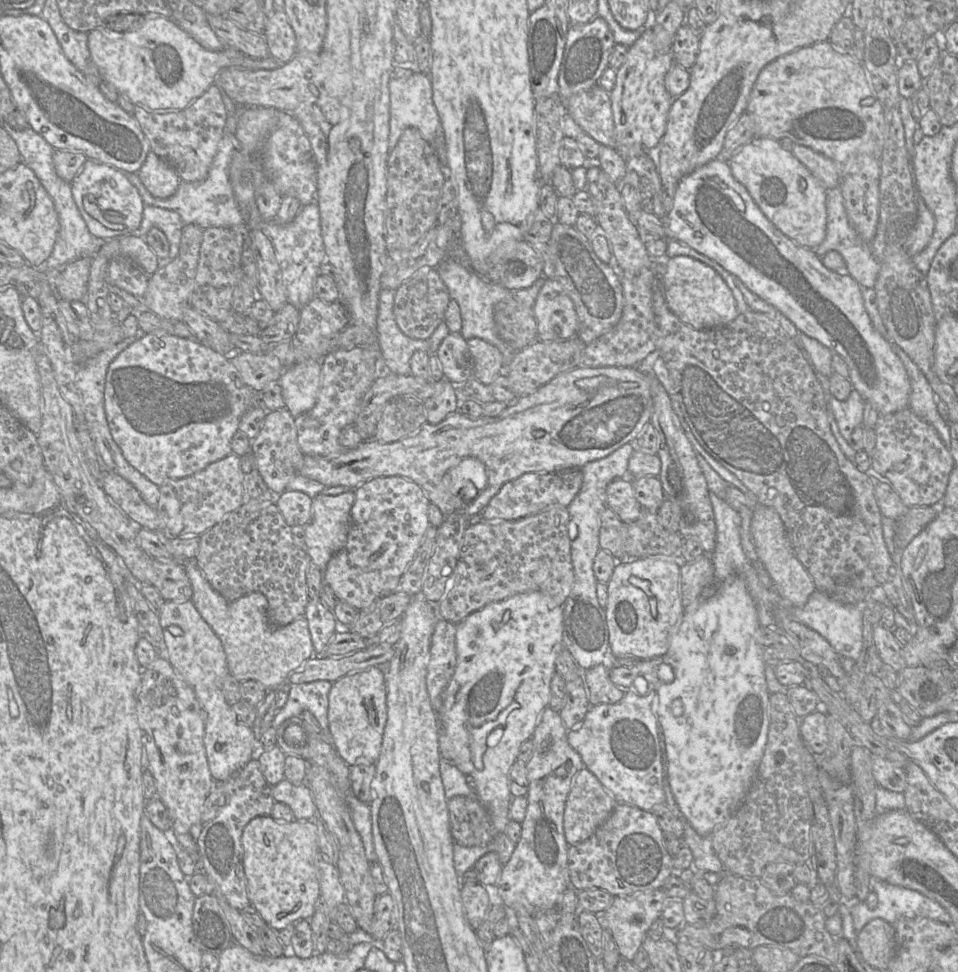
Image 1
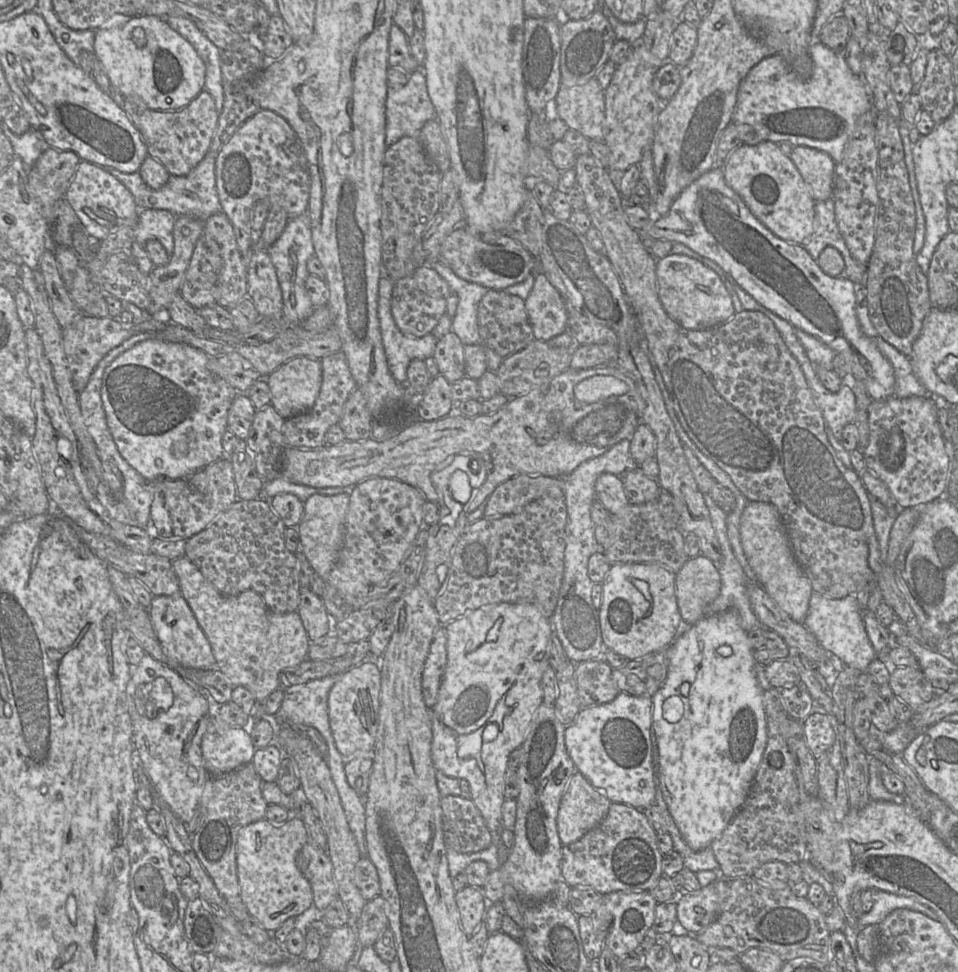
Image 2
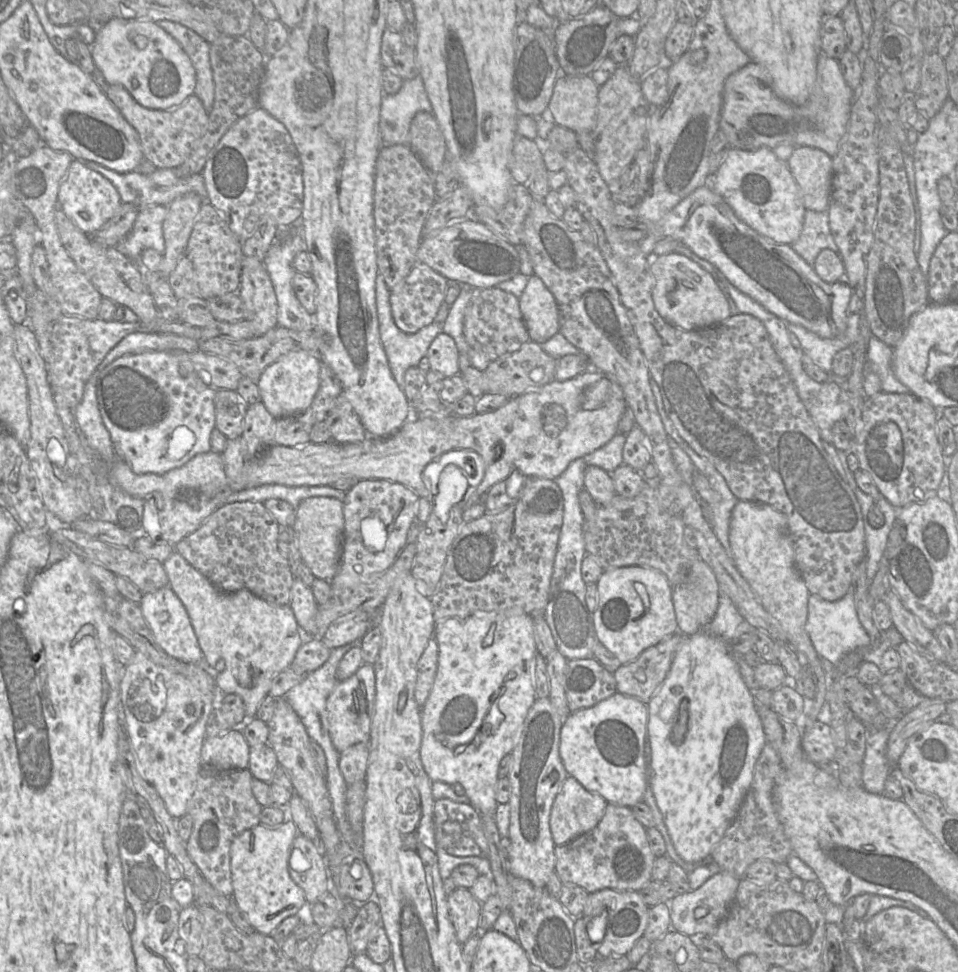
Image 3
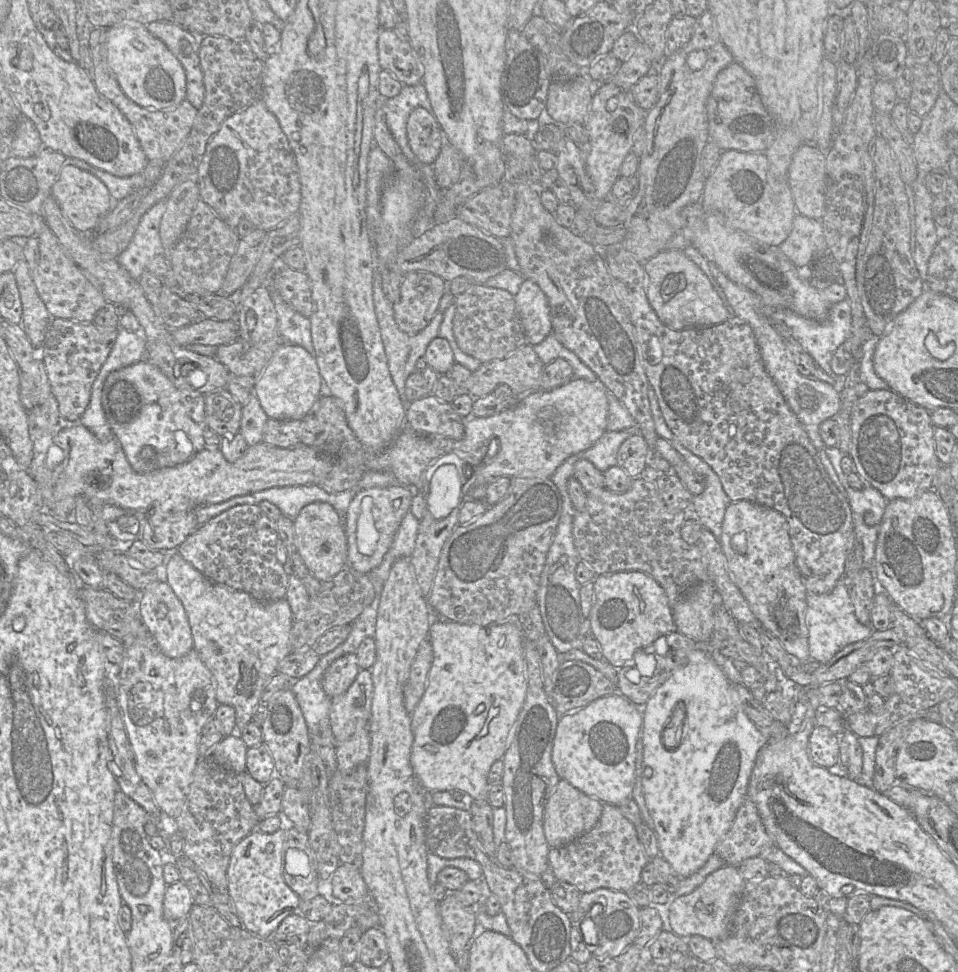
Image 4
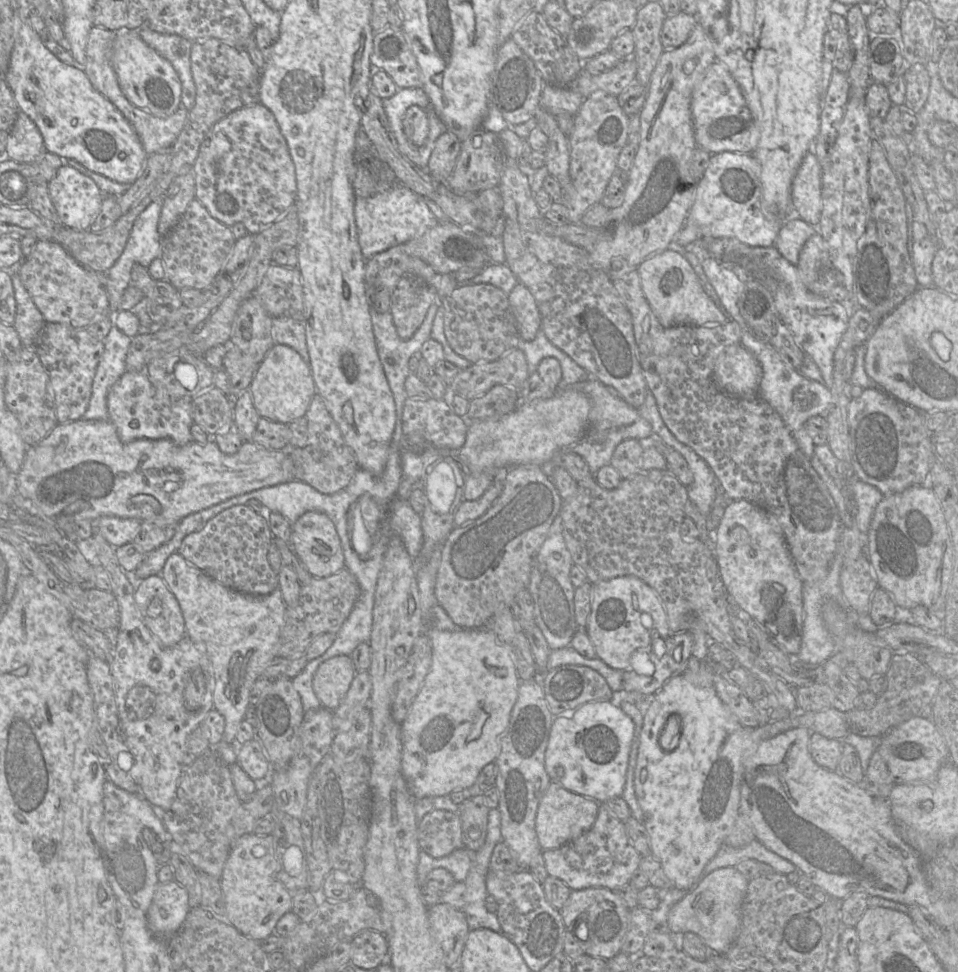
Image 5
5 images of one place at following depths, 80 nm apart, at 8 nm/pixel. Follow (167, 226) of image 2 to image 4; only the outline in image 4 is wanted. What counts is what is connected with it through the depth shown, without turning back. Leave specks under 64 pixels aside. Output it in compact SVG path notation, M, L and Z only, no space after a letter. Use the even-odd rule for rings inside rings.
M165 198L149 208L141 217L130 243L116 259L134 279L141 276L153 257L165 256L159 229L166 209L167 199Z

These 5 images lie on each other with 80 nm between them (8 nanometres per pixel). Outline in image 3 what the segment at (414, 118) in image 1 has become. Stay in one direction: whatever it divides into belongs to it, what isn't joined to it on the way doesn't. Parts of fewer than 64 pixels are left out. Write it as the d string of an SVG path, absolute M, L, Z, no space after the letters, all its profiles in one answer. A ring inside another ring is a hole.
M420 75L405 80L395 94L383 94L380 108L380 135L382 147L410 145L410 124L418 112L432 113L423 80Z

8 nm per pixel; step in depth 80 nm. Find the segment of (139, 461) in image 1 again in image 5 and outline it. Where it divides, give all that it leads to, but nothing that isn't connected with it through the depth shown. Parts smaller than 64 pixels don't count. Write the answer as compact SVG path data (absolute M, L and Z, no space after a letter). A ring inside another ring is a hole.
M126 371L111 386L107 394L108 419L116 427L123 443L137 439L169 439L177 445L193 441L190 428L192 420L192 397L171 401L170 407L158 407L155 402L156 389L144 372Z

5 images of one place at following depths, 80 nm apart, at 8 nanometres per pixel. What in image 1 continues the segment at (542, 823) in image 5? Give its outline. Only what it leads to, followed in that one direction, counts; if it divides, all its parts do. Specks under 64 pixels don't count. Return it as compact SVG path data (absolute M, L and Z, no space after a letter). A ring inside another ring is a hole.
M587 768L573 779L564 811L564 834L569 846L590 838L606 821L617 801Z

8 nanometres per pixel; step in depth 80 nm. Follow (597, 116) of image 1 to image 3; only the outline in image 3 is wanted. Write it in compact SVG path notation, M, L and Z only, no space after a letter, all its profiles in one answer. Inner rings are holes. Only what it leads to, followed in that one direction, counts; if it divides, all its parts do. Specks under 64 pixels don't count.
M560 75L548 104L555 124L574 132L591 132L596 126L598 90L590 75Z

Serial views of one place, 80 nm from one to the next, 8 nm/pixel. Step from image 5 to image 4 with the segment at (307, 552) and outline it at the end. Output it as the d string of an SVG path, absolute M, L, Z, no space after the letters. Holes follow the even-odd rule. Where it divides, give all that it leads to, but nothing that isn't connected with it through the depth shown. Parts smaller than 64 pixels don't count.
M313 502L304 506L293 519L293 538L297 552L309 573L319 581L334 577L347 563L345 528L336 510L326 502Z

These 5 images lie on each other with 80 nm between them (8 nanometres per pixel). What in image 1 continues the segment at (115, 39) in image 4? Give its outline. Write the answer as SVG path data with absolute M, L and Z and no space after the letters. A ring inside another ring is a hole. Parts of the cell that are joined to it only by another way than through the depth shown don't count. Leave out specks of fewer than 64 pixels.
M147 13L143 17L137 30L126 31L119 39L109 39L98 29L91 30L88 32L88 49L102 78L135 106L144 107L148 112L183 111L216 83L223 69L242 66L248 56L230 47L219 52L208 51L172 18L156 13Z

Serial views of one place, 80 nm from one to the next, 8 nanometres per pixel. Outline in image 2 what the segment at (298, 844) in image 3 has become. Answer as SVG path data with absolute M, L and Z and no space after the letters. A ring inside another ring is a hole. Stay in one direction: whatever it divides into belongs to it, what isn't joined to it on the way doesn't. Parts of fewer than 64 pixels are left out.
M308 841L300 850L308 860L308 867L302 871L310 883L313 903L319 910L324 910L338 897L337 884L333 875L333 865L326 852Z

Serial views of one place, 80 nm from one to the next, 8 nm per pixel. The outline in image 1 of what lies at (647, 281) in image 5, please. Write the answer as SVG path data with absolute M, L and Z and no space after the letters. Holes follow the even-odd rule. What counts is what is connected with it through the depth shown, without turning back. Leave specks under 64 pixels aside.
M692 257L664 259L662 289L670 311L694 329L724 326L739 315L732 291L723 278L713 268Z

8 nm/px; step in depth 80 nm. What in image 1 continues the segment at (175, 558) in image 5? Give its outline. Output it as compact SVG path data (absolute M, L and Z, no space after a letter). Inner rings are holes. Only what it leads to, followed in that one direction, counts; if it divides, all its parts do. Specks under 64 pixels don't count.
M194 561L184 562L183 567L192 585L191 601L219 637L226 654L228 670L236 680L256 680L268 690L273 690L315 655L305 615L288 625L274 626L268 617L268 601L263 593L250 592L235 601L227 601L213 589Z

